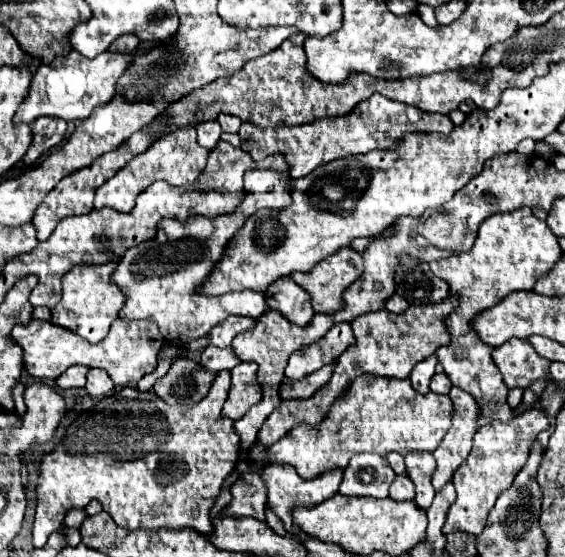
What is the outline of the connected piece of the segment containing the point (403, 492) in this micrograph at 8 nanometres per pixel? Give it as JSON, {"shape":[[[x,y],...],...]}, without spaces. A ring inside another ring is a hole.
{"shape":[[[396,476],[396,480],[390,486],[390,498],[396,502],[404,502],[404,500],[414,500],[414,482],[408,476]]]}

